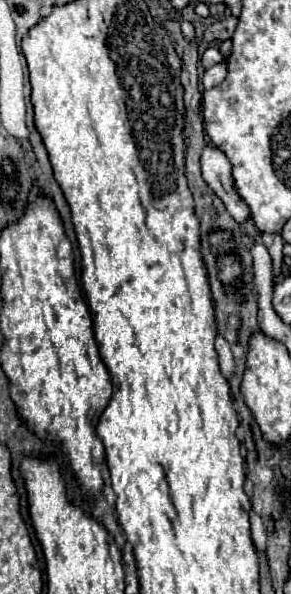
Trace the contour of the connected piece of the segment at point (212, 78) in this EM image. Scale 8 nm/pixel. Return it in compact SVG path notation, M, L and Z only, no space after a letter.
M225 60L207 69L205 71L205 76L203 76L203 86L205 86L205 90L209 90L209 88L213 88L213 86L221 84L226 75L227 64Z

